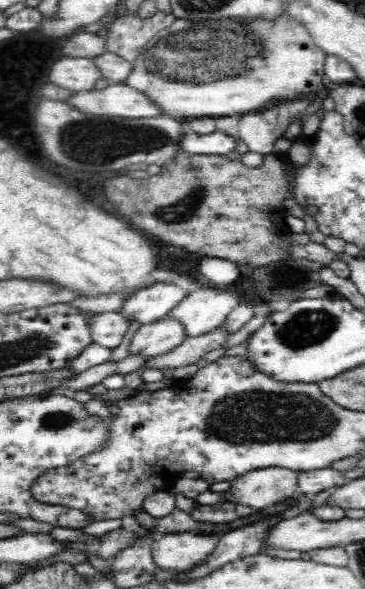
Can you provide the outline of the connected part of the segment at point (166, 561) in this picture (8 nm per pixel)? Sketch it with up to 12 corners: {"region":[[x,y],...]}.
{"region":[[161,534],[151,555],[158,568],[185,572],[207,561],[220,536]]}

